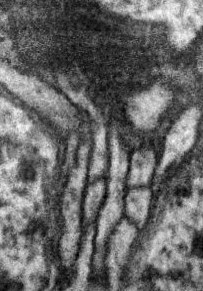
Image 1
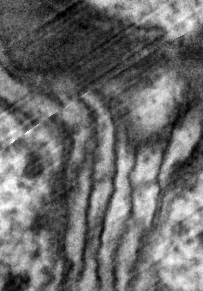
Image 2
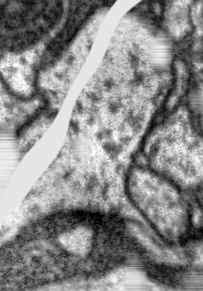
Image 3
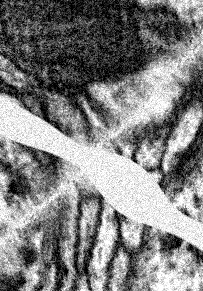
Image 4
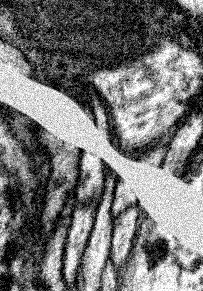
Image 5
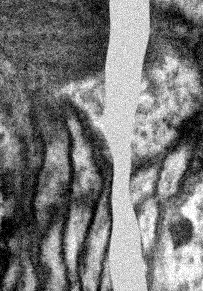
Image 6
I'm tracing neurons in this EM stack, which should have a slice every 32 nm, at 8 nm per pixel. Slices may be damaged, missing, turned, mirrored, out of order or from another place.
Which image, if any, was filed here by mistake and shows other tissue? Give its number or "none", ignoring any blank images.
3

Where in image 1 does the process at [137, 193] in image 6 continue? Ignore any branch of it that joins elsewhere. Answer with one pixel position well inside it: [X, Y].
[143, 160]

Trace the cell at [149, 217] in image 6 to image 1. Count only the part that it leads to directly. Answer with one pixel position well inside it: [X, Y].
[139, 201]

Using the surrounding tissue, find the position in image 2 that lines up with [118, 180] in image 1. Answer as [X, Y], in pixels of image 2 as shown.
[125, 175]

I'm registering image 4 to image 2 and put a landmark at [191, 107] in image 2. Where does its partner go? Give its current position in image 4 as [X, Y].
[197, 85]

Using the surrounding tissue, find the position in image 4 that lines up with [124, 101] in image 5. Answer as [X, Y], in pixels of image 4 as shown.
[119, 110]

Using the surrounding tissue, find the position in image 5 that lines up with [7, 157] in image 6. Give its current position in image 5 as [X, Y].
[13, 170]

